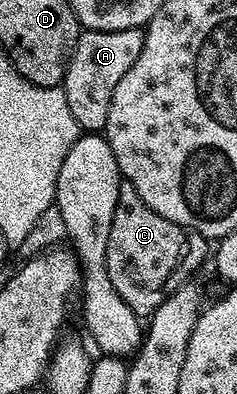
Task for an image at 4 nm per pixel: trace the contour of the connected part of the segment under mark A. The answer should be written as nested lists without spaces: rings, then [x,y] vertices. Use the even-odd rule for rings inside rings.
[[[142,27],[116,31],[84,30],[80,34],[79,40],[75,43],[75,52],[67,63],[61,86],[69,105],[69,112],[84,132],[99,133],[106,128],[113,89],[117,89],[117,81],[121,81],[121,77],[129,73],[133,61],[141,57],[144,34]]]

